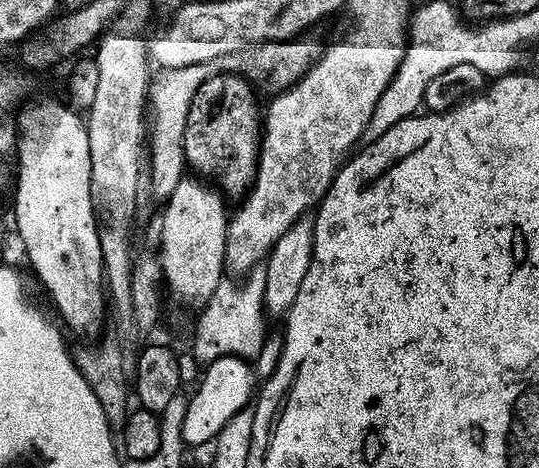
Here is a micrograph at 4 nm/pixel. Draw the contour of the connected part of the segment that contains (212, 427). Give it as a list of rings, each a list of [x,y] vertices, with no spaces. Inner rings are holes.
[[[240,356],[220,357],[209,363],[203,372],[205,374],[198,388],[192,398],[188,398],[186,402],[182,441],[189,447],[190,445],[202,446],[206,443],[208,443],[207,445],[213,443],[221,432],[224,423],[249,405],[256,388],[253,367]],[[212,380],[220,383],[220,390],[223,394],[216,392],[215,388],[210,386]]]

